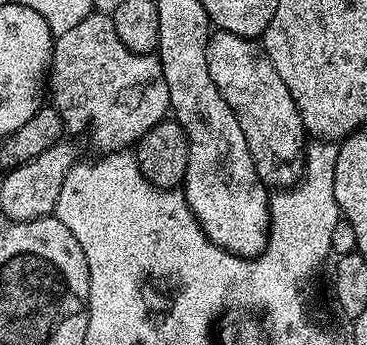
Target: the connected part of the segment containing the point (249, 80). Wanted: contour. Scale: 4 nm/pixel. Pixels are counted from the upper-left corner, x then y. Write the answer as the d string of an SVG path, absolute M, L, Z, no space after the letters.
M213 31L206 46L206 66L210 66L210 78L214 78L218 94L226 98L226 106L234 110L234 118L238 118L238 126L246 134L246 146L250 146L250 158L254 158L261 180L276 190L287 190L297 184L304 174L304 123L263 43L259 39L247 40L238 34Z

